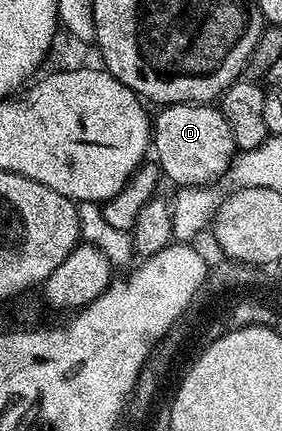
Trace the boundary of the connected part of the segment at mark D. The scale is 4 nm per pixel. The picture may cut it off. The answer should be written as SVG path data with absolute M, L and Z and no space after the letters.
M170 103L162 106L161 111L151 123L151 151L155 162L161 168L161 174L166 180L178 183L178 188L207 187L216 184L216 179L226 174L233 164L239 148L231 137L231 125L223 117L220 106L208 103Z

